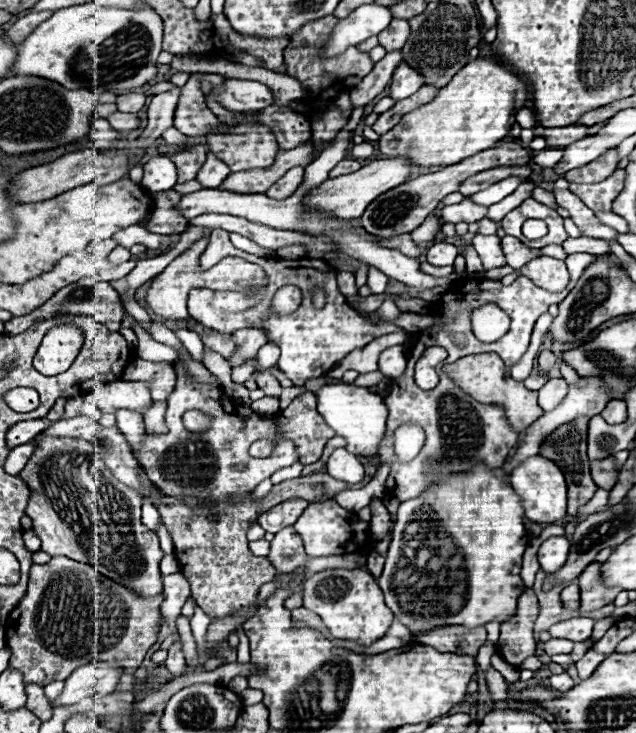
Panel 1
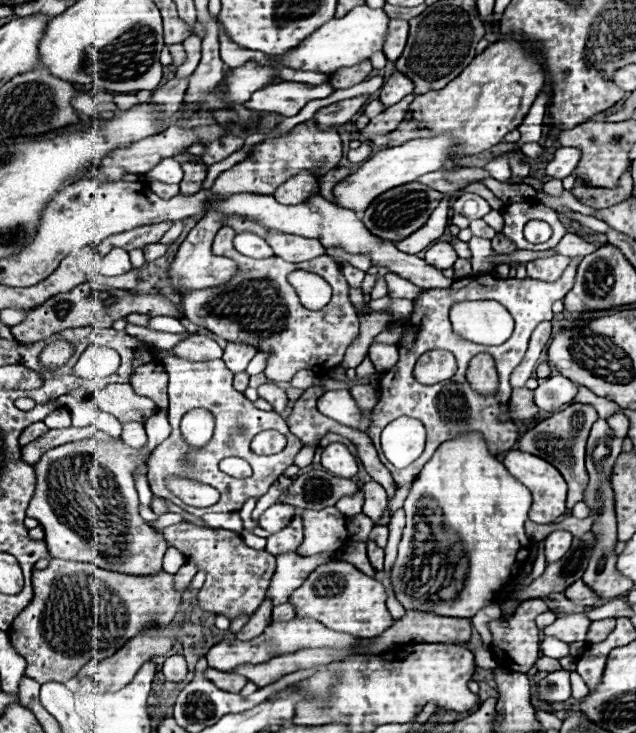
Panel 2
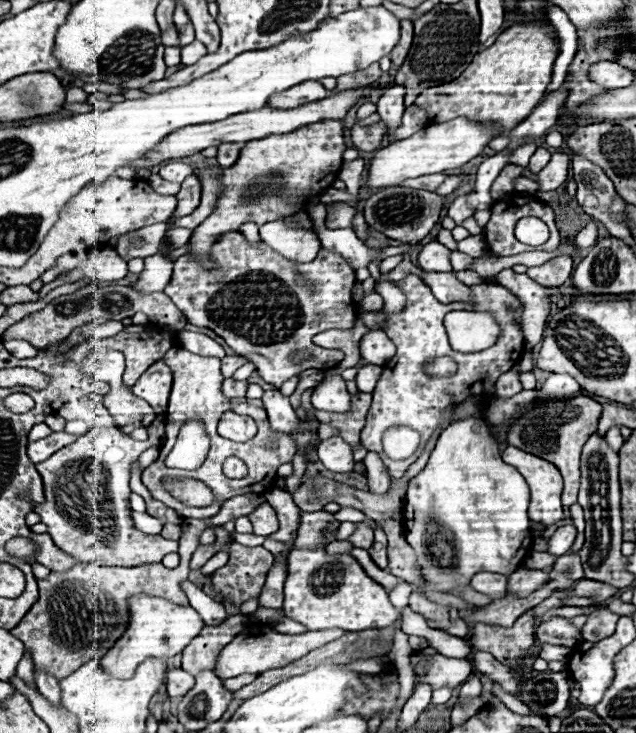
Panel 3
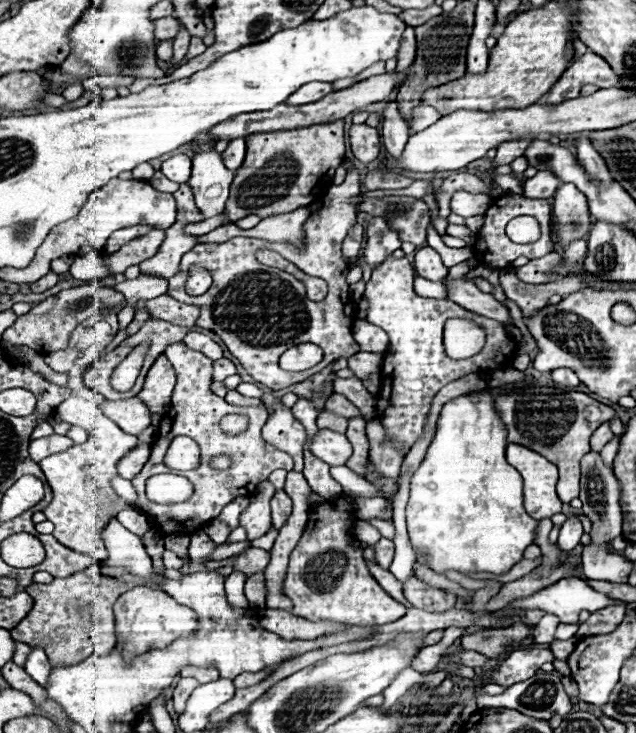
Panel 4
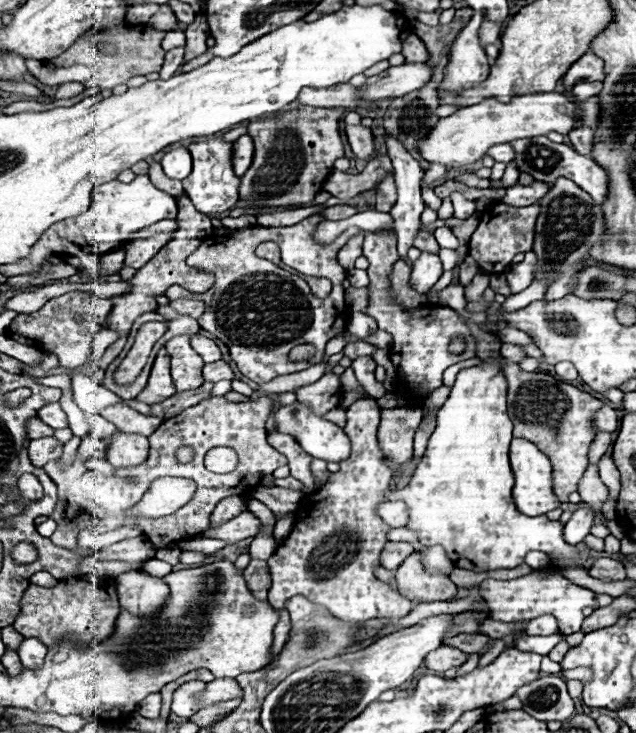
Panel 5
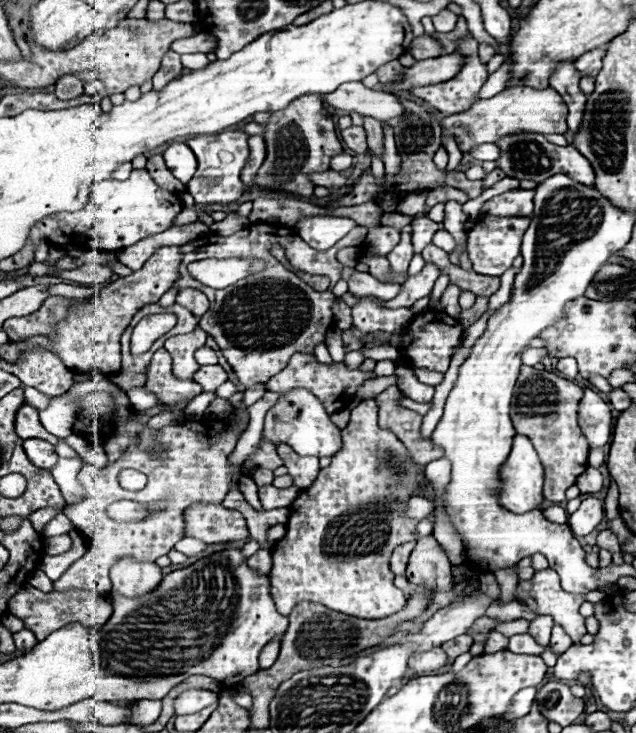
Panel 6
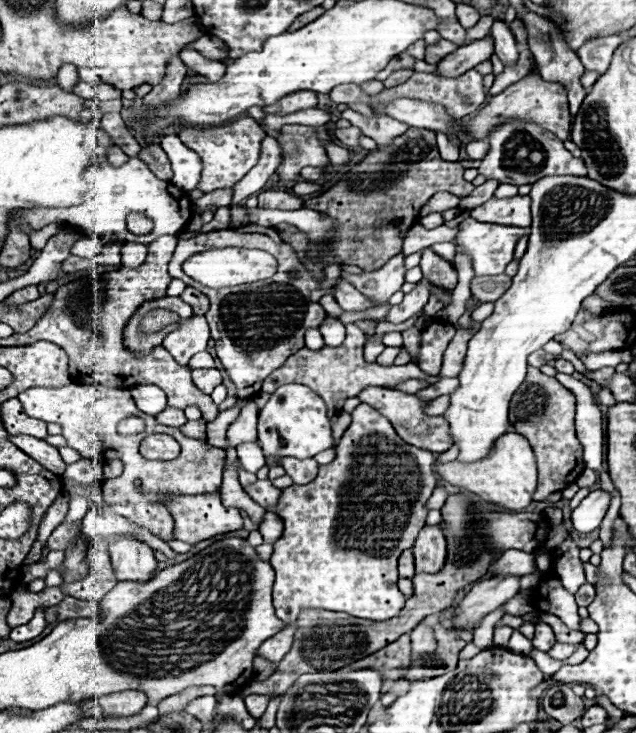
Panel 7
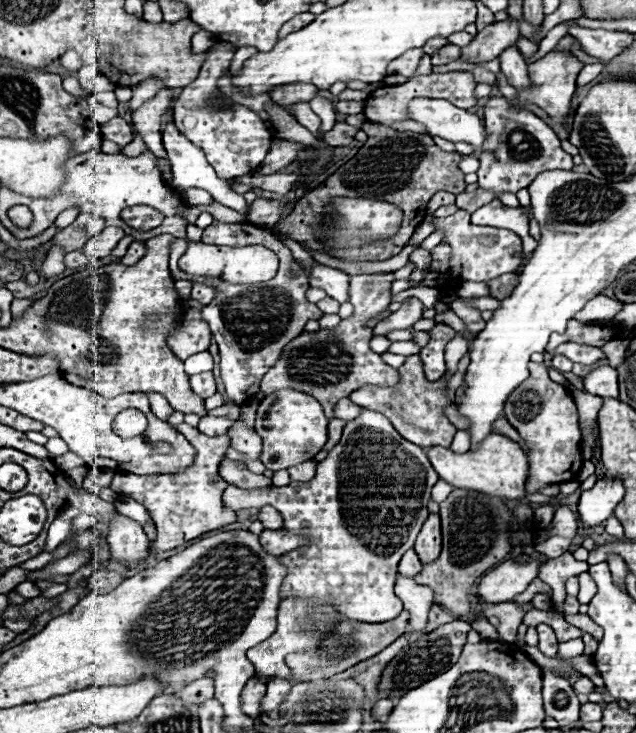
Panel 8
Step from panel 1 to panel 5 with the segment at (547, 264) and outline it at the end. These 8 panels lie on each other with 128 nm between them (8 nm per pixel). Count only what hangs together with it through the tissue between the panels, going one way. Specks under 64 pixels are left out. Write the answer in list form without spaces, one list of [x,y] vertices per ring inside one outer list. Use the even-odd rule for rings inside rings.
[[[526,252],[524,262],[510,266],[506,278],[508,278],[508,286],[510,286],[512,294],[518,294],[532,284],[534,268],[536,268],[536,256],[532,252]]]

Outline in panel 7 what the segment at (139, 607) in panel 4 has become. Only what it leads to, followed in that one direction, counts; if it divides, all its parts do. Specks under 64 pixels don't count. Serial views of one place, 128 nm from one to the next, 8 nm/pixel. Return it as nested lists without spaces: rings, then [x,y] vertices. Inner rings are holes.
[[[118,538],[108,546],[112,566],[118,580],[146,582],[156,570],[156,558],[152,548],[140,540]]]

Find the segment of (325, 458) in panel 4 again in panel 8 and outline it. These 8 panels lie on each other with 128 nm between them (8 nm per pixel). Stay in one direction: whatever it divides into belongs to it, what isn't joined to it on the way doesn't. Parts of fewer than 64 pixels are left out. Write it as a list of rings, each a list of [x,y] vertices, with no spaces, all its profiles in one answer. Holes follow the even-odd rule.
[[[284,388],[274,394],[268,394],[260,402],[254,422],[254,430],[262,436],[260,462],[268,470],[284,470],[302,464],[306,460],[312,460],[326,444],[328,438],[326,426],[328,426],[328,418],[324,416],[320,402],[314,400],[312,396],[292,388]]]

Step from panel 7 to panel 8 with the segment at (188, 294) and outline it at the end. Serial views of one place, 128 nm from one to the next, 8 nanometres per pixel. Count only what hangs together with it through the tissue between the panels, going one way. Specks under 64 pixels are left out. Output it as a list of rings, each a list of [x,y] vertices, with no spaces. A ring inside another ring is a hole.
[[[194,284],[194,288],[192,288],[192,298],[194,300],[198,300],[198,302],[202,302],[204,306],[206,304],[210,304],[212,300],[214,300],[214,296],[216,296],[216,288],[214,286],[208,286],[208,284]]]

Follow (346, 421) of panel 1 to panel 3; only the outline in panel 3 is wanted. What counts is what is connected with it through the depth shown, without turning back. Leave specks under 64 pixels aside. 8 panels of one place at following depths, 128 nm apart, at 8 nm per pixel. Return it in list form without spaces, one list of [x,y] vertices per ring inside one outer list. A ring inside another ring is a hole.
[[[328,374],[324,382],[314,388],[312,404],[316,410],[346,412],[350,408],[350,394],[340,374]]]

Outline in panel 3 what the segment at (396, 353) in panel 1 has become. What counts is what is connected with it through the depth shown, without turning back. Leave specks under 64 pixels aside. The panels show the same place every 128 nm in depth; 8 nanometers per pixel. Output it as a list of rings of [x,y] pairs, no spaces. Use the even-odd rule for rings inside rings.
[[[368,330],[360,340],[360,354],[368,364],[384,366],[396,352],[396,346],[382,330]]]

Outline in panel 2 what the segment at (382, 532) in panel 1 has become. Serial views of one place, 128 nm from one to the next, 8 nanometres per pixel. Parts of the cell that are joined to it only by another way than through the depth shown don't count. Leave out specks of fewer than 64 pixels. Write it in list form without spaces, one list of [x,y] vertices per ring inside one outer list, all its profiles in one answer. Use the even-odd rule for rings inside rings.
[[[370,480],[360,490],[364,492],[364,510],[362,512],[366,516],[370,516],[374,522],[378,522],[382,518],[384,510],[386,510],[386,492],[384,492],[384,488],[378,482]]]

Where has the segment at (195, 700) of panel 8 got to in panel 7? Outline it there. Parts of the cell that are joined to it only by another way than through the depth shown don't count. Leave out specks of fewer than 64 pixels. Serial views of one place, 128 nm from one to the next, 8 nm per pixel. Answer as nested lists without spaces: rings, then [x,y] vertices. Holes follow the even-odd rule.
[[[192,686],[180,694],[174,694],[174,696],[168,696],[164,698],[160,704],[158,704],[158,710],[160,714],[170,714],[170,712],[180,712],[186,708],[186,704],[194,698],[200,698],[200,696],[214,696],[216,694],[216,688],[212,686]]]

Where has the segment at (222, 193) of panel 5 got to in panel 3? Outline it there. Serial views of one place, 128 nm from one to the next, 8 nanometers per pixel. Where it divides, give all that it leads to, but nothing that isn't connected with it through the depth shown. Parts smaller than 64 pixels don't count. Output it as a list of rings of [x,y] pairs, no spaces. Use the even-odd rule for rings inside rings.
[[[204,166],[204,168],[200,168],[200,172],[198,172],[200,186],[202,186],[200,206],[190,216],[184,216],[182,220],[176,220],[174,228],[196,228],[198,224],[202,224],[214,212],[216,200],[220,198],[220,192],[222,192],[220,176],[222,176],[220,166]]]

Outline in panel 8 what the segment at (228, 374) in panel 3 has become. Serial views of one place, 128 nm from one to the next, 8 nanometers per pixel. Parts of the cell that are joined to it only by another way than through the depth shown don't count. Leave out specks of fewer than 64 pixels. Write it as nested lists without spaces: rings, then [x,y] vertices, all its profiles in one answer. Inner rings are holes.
[[[202,372],[202,374],[190,376],[190,386],[202,398],[210,398],[212,394],[216,394],[216,382],[214,382],[212,372]]]

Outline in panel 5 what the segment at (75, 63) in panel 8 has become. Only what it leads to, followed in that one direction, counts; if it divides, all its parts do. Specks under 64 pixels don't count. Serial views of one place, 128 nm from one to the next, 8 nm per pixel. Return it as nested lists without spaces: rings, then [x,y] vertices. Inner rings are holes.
[[[68,82],[68,84],[60,84],[60,88],[56,92],[56,98],[72,98],[72,96],[78,96],[80,92],[84,92],[84,84]]]

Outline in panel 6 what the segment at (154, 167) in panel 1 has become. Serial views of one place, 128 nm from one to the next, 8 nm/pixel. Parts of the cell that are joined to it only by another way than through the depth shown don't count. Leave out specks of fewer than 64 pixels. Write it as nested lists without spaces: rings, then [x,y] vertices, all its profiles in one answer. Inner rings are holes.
[[[182,142],[170,144],[164,152],[164,160],[166,166],[170,168],[170,172],[182,182],[188,184],[188,180],[192,180],[194,172],[196,172],[196,156],[190,152],[190,148]]]

